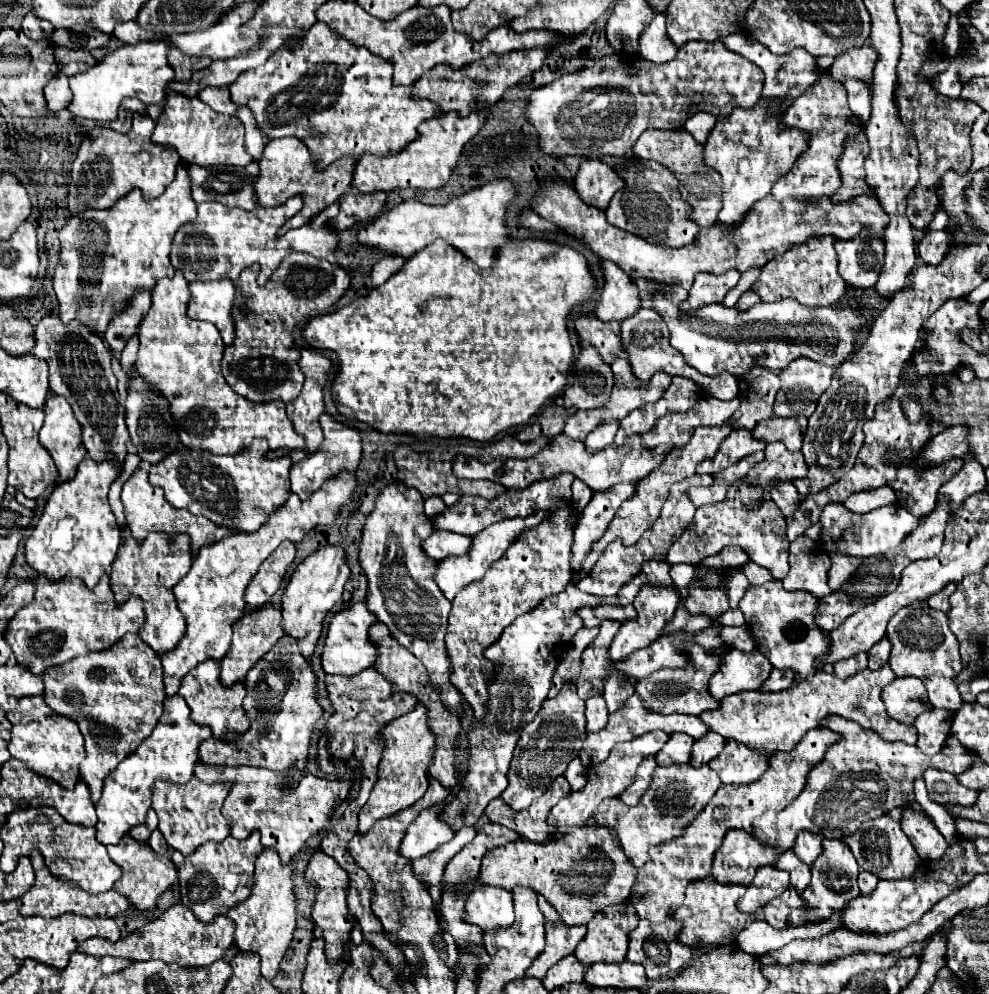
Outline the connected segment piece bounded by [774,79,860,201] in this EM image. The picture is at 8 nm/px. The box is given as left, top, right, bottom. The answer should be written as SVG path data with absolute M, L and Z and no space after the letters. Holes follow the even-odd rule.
M818 79L816 85L810 85L804 95L800 95L794 105L782 115L780 127L784 129L800 129L808 133L808 149L796 159L792 171L786 177L778 179L774 185L776 201L784 201L786 197L798 199L818 199L820 195L832 197L840 187L838 159L842 155L842 143L846 135L856 135L860 131L860 121L848 109L846 89L842 83L834 79ZM836 127L836 129L834 129Z

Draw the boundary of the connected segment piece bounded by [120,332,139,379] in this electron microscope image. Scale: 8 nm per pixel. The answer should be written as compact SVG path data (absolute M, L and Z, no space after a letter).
M138 332L134 337L129 339L126 347L121 353L121 365L124 369L124 377L126 379L130 379L130 373L132 373L132 369L134 369L134 363L137 359L137 352L139 348L139 339L138 339Z

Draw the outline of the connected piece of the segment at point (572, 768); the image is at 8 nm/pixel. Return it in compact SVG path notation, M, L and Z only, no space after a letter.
M578 759L570 761L564 777L568 779L572 791L578 791L578 789L582 789L582 785L586 785L586 769L584 769L584 765Z

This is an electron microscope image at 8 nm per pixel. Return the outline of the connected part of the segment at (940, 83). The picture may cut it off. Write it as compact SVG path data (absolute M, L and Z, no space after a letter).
M958 57L952 59L952 65L948 71L932 79L932 89L936 89L940 95L950 99L958 99L958 93L962 89L962 85L958 85L958 75L954 73L954 65L958 65Z

